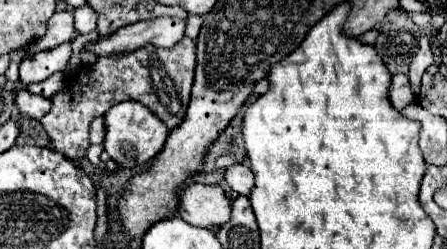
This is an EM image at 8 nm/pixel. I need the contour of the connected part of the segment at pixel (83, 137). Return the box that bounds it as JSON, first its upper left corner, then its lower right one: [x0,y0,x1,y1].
[40,37,196,159]

